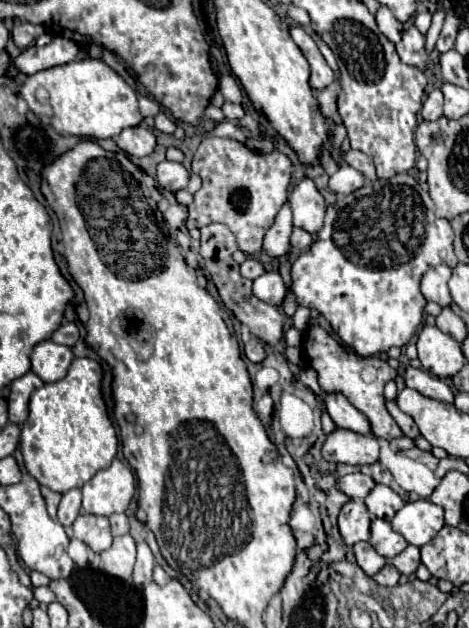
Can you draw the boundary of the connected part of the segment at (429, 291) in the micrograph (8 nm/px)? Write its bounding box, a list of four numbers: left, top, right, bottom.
[422,264,452,306]

